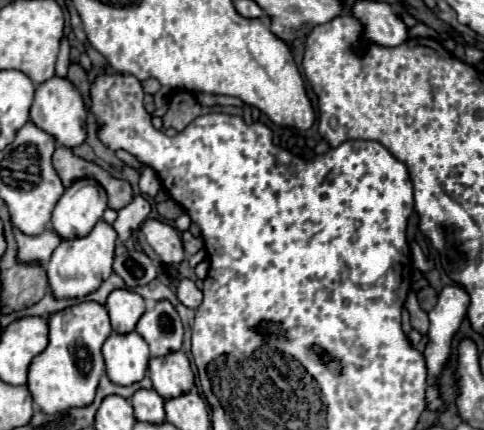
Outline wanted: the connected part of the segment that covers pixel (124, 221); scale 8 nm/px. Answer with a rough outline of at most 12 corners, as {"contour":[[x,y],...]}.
{"contour":[[145,196],[119,210],[113,224],[119,240],[127,240],[149,216]]}

